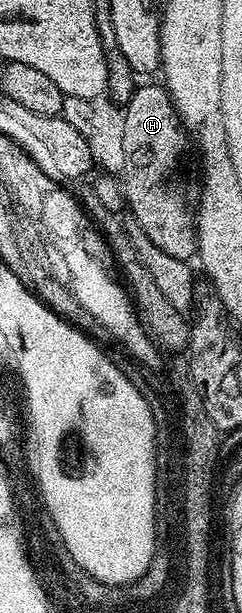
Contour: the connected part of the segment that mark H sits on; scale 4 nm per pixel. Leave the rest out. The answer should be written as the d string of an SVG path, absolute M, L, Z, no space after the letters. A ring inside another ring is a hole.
M164 86L157 87L141 87L129 99L129 104L124 104L123 112L125 120L123 121L123 150L126 154L126 165L123 172L123 190L124 202L127 204L127 211L130 211L132 222L137 223L143 229L143 233L147 233L147 237L155 245L159 245L159 249L163 249L163 253L171 253L171 257L179 257L180 259L189 261L196 256L197 253L197 209L201 198L201 187L193 180L193 175L189 172L189 143L191 144L191 135L183 126L181 118L178 117L177 111L173 107L173 98L170 97Z

